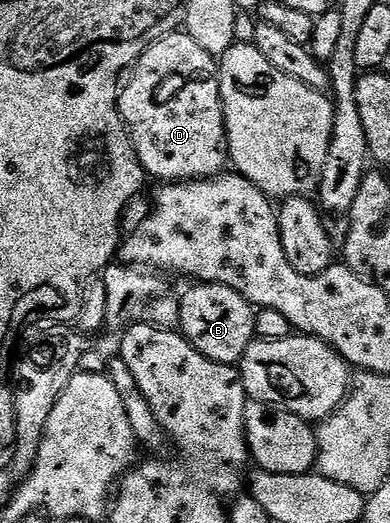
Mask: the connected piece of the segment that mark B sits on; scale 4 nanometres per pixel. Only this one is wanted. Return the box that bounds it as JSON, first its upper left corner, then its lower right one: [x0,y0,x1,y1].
[180,282,255,366]

